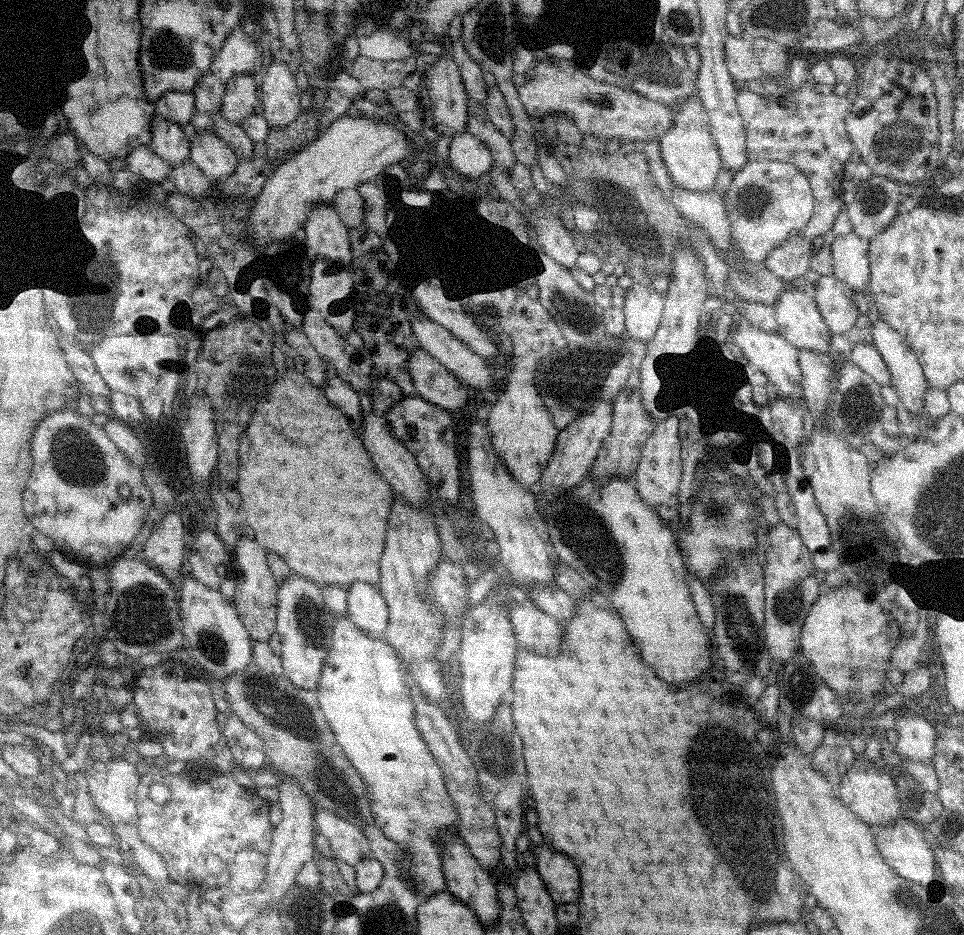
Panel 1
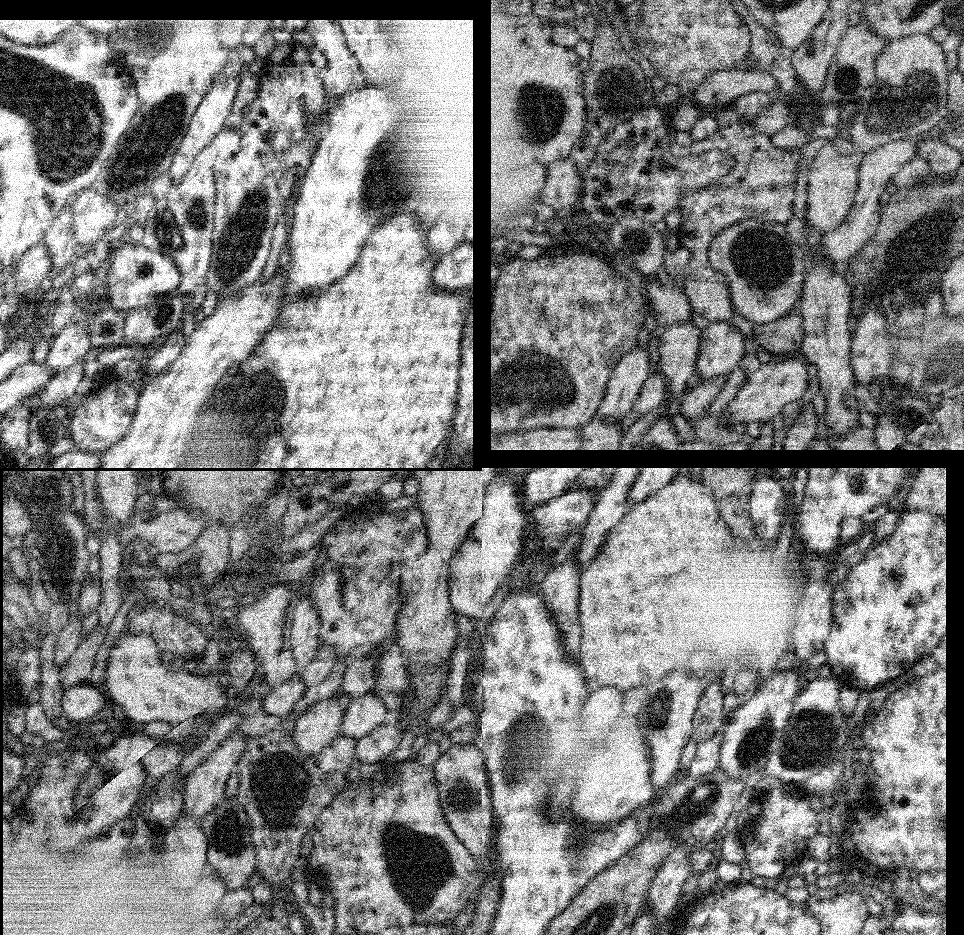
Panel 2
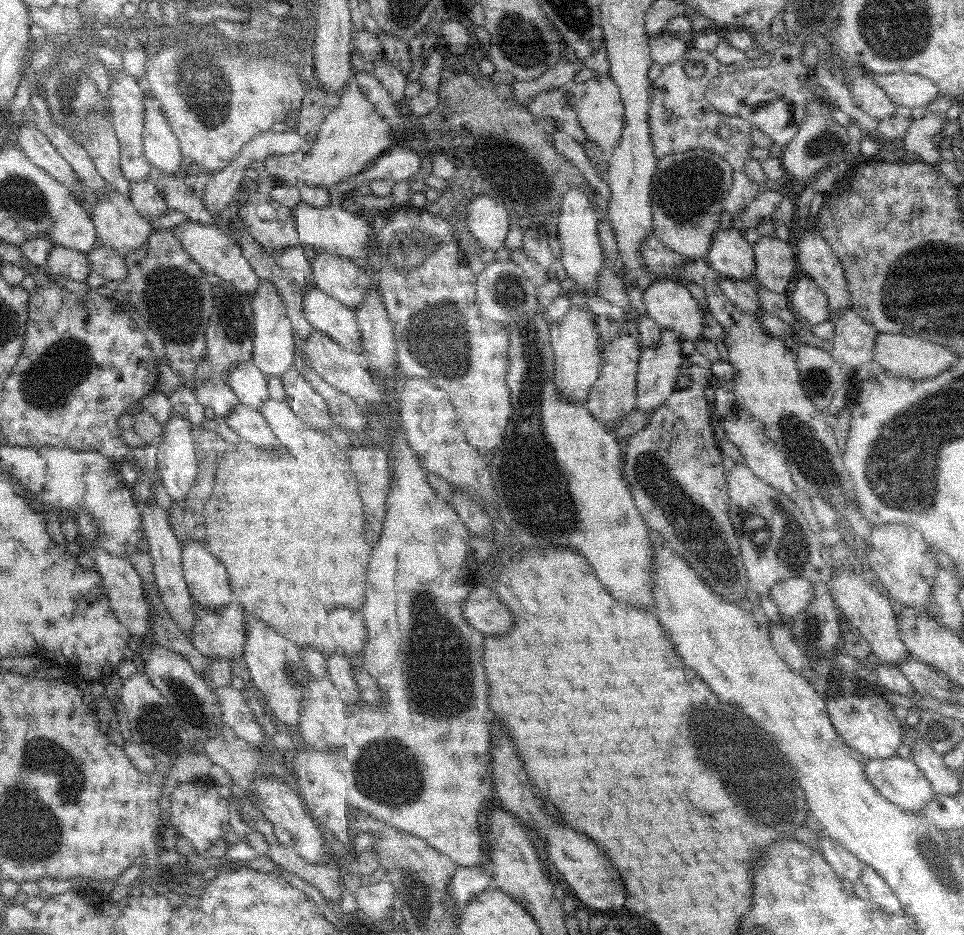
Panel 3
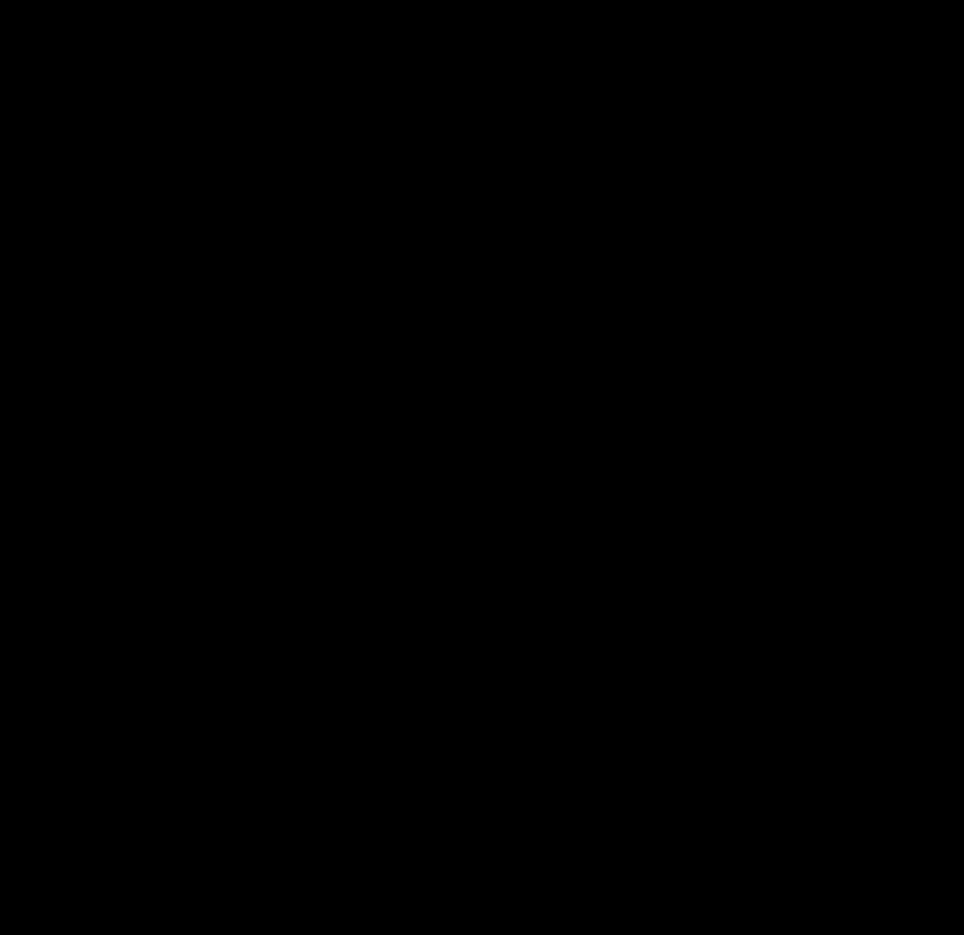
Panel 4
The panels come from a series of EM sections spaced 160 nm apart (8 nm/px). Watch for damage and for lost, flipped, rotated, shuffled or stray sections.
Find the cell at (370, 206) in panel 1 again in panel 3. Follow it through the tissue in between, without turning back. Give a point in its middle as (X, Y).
(272, 225)

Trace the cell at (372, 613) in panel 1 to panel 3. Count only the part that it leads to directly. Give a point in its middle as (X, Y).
(346, 627)

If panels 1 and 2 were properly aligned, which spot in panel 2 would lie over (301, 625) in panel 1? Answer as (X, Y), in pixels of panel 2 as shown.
(657, 735)

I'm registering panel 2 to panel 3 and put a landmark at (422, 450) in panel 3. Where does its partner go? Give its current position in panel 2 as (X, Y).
(518, 537)

